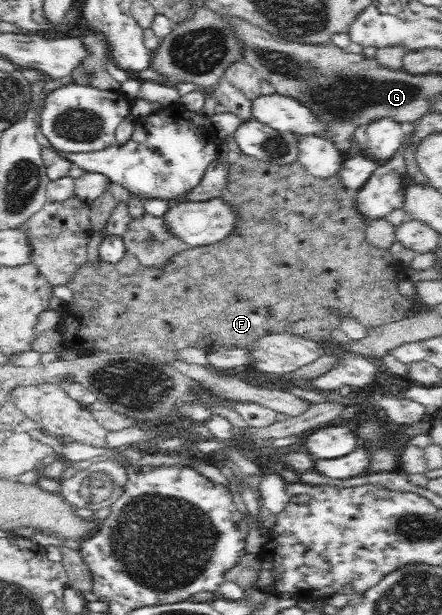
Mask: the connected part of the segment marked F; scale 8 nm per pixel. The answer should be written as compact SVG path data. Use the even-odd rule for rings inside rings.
M240 155L234 158L233 165L229 169L227 187L222 190L221 197L232 203L232 206L236 207L242 216L239 229L226 241L212 246L188 247L180 254L168 258L163 265L156 267L141 265L138 271L129 276L122 275L115 268L115 264L103 261L100 265L94 267L86 263L77 271L74 279L75 283L68 285L74 293L74 304L64 303L60 310L44 311L40 315L39 330L42 332L48 331L56 325L64 324L66 325L66 331L64 331L66 343L68 343L68 347L72 347L76 351L94 351L95 353L100 349L106 350L106 352L136 352L170 363L170 361L176 359L176 351L188 347L203 349L220 348L222 346L227 349L230 349L230 347L252 348L254 342L270 333L294 334L310 337L314 339L314 342L330 343L333 328L339 328L341 320L345 317L358 320L360 324L368 328L370 325L387 324L401 320L404 317L404 309L408 309L408 307L412 307L414 315L424 312L425 307L421 304L420 295L408 297L408 295L404 295L404 291L400 291L400 280L405 279L404 272L406 271L406 267L401 265L400 259L396 259L396 255L392 255L392 251L377 249L369 245L368 241L365 241L368 218L357 209L354 191L346 189L341 184L338 176L328 177L328 179L312 177L303 169L302 163L298 160L292 165L274 166L246 155ZM376 303L380 303L380 309L383 309L384 317L382 317L382 313L378 313L378 317L376 317Z

